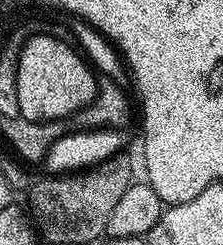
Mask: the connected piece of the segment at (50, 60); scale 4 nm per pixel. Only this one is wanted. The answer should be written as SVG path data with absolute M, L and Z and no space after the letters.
M53 32L38 33L25 39L25 46L17 57L17 91L19 92L19 112L29 121L47 122L71 117L85 106L91 106L97 95L97 79L94 67L83 57L76 45L68 46Z

